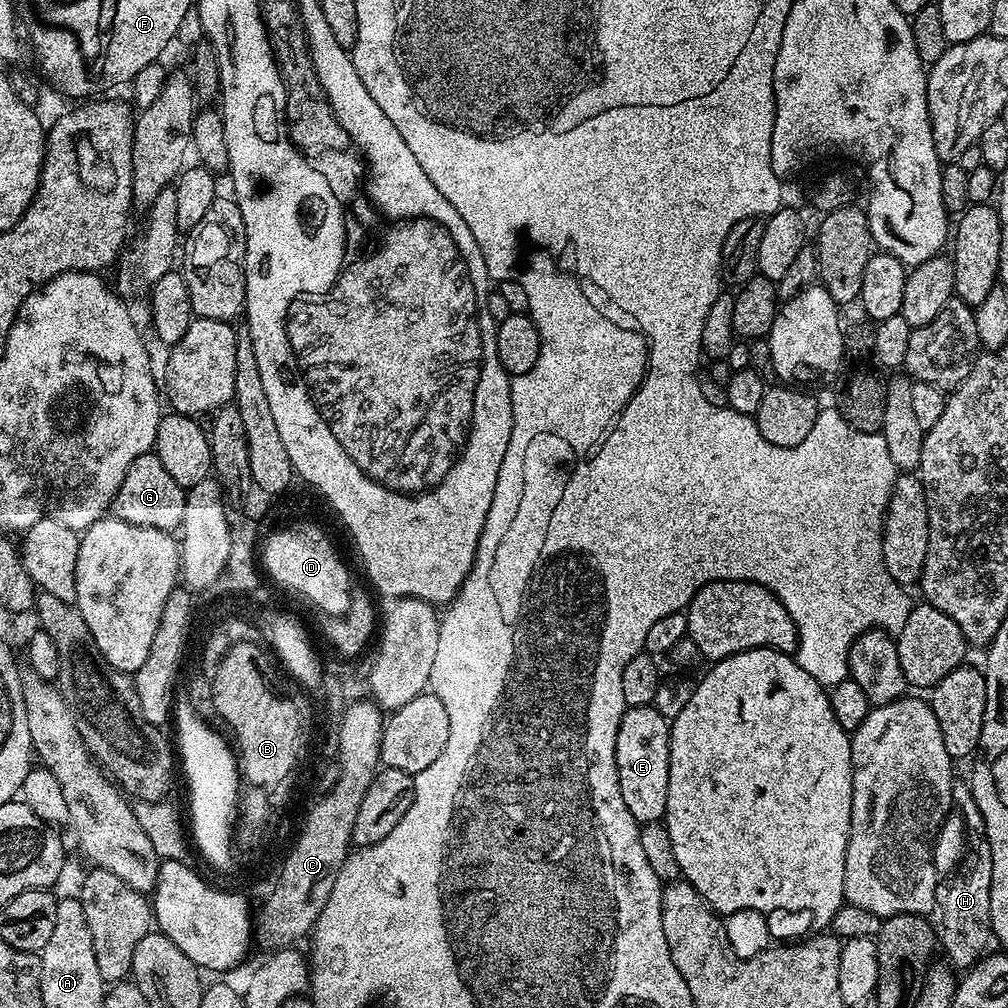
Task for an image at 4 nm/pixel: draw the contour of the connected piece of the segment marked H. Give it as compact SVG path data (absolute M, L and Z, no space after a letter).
M960 782L952 785L952 803L955 811L960 811L960 816L964 819L964 824L968 827L968 849L964 852L964 857L960 860L960 865L956 868L953 876L948 876L939 881L936 890L936 908L940 912L940 924L938 920L938 936L942 941L942 952L946 957L947 963L956 970L967 970L989 951L988 943L993 943L992 923L990 922L990 886L992 885L992 875L994 874L994 858L990 854L990 842L988 835L984 832L984 819L982 810L978 810L978 802L974 802L971 783Z

